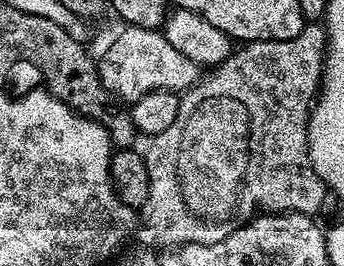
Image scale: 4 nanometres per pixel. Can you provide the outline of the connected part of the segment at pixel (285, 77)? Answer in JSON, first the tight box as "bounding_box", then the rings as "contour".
{"bounding_box":[144,23,328,246],"contour":[[[308,23],[296,35],[296,39],[280,39],[279,41],[247,41],[241,47],[235,48],[229,57],[207,72],[191,89],[185,90],[180,97],[180,111],[176,111],[176,120],[168,131],[160,131],[144,149],[146,166],[148,167],[148,199],[144,214],[146,221],[158,232],[162,241],[171,241],[171,246],[179,245],[211,245],[220,243],[239,225],[245,225],[259,211],[262,213],[308,213],[317,214],[317,209],[328,198],[326,184],[318,178],[310,162],[310,150],[306,138],[306,124],[310,121],[310,110],[318,96],[322,80],[322,66],[326,59],[326,30],[321,24]]]}

